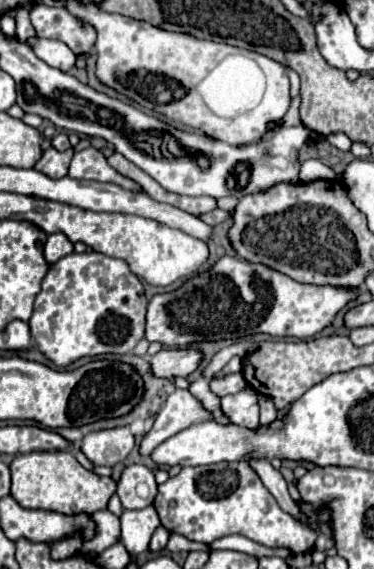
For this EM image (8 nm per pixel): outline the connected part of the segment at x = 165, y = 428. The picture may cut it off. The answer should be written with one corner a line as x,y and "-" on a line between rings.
177,389
173,395
169,395
167,403
157,413
153,429
145,435
141,443
141,455
151,455
151,451
165,439
207,419
213,419
211,411
207,411
203,403
187,389

